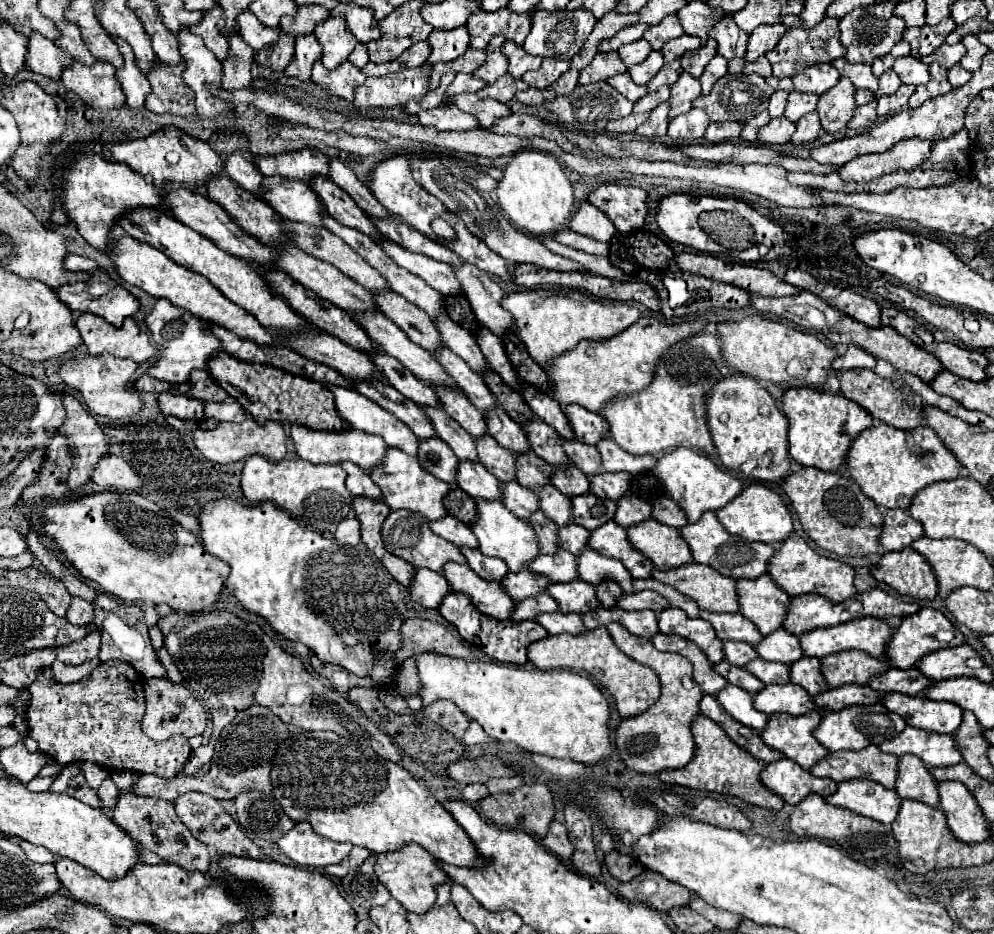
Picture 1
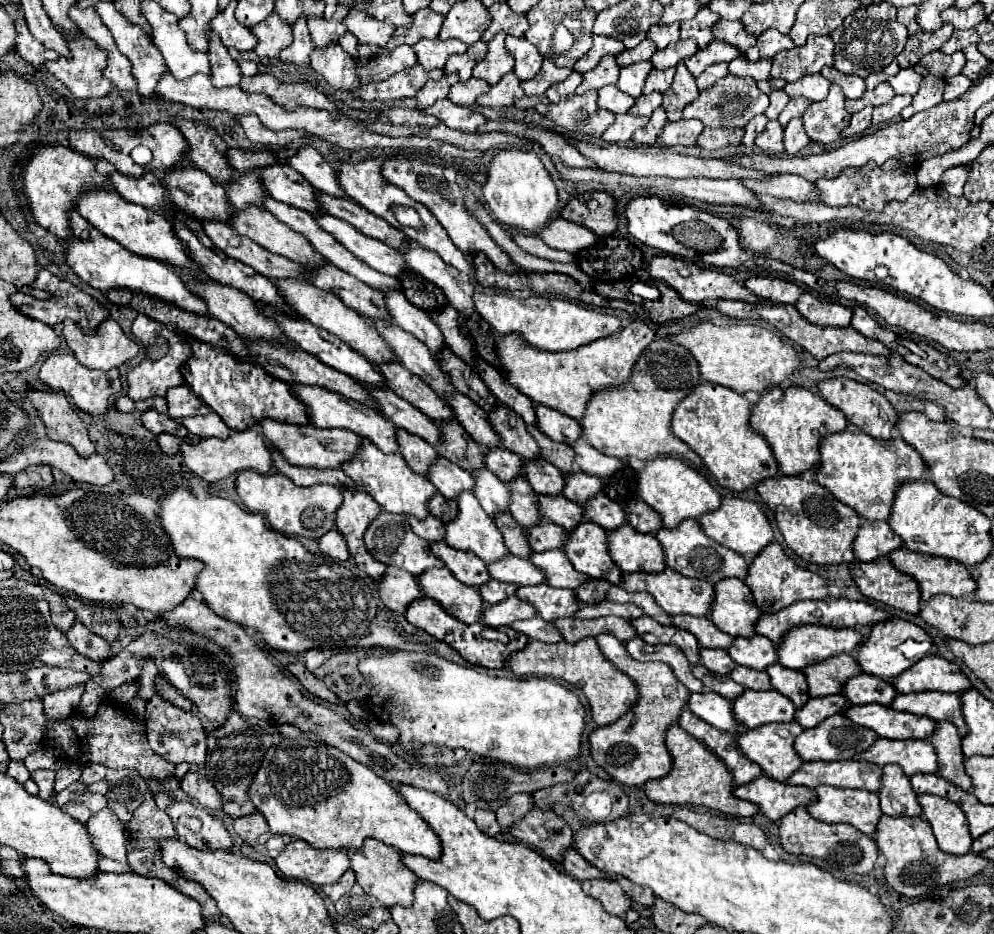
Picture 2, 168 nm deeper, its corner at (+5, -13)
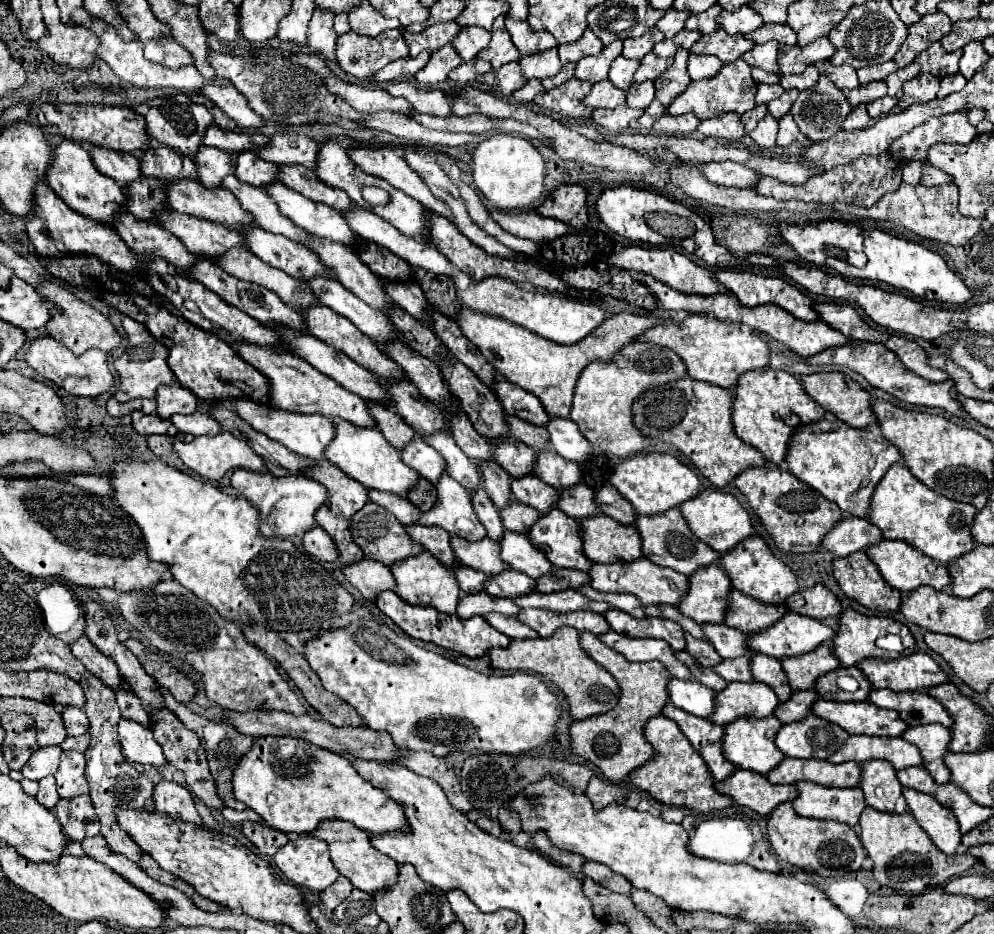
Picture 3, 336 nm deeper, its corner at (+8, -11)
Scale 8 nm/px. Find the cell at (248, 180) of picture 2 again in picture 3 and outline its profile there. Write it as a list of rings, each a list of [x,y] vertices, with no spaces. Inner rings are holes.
[[[202,144],[192,162],[196,162],[196,170],[200,170],[200,182],[204,182],[206,188],[220,188],[222,178],[226,174],[234,174],[232,156],[212,146]]]

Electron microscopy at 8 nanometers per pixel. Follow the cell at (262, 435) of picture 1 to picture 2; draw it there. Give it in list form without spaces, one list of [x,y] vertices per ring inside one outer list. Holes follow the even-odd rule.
[[[249,428],[249,430],[233,430],[231,436],[227,440],[221,438],[203,438],[199,444],[181,444],[181,454],[185,460],[185,466],[195,472],[199,478],[207,480],[207,482],[217,482],[227,478],[233,472],[241,472],[241,470],[255,470],[259,474],[267,474],[273,466],[271,460],[271,446],[267,444],[265,436],[261,430],[257,428]]]

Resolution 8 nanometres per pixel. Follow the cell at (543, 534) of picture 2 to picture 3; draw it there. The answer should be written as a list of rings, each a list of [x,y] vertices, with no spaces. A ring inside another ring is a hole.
[[[516,500],[498,512],[500,512],[504,528],[512,532],[526,532],[540,518],[538,510],[534,510],[532,506],[524,506]]]

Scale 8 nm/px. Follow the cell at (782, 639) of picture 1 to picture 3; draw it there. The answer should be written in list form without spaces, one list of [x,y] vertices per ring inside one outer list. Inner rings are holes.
[[[702,624],[704,636],[708,642],[716,648],[716,652],[722,658],[736,658],[736,656],[746,656],[752,658],[752,652],[746,648],[746,634],[730,628],[726,624]]]

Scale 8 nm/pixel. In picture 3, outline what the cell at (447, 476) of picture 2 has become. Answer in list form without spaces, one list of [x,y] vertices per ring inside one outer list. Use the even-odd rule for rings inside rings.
[[[414,438],[408,446],[404,446],[400,456],[404,464],[414,468],[420,476],[428,478],[432,484],[436,484],[440,474],[446,470],[446,464],[440,454],[426,442],[422,442],[422,438]]]

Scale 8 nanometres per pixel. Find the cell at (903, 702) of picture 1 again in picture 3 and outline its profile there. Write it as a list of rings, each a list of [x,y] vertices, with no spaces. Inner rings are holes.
[[[816,700],[812,714],[838,724],[848,734],[900,736],[906,724],[894,710],[878,708],[870,702],[826,702]]]

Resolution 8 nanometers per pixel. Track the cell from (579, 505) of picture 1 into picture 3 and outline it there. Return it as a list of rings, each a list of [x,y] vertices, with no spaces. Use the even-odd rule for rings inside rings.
[[[528,474],[522,478],[512,478],[510,490],[518,502],[528,504],[528,506],[540,510],[542,514],[552,510],[552,506],[556,504],[556,498],[558,498],[558,494],[556,494],[558,490],[554,490],[546,482],[540,482],[540,478],[536,478],[534,474]]]

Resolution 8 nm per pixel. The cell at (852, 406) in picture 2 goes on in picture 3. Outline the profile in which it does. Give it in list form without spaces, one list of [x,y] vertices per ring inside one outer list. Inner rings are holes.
[[[822,372],[802,376],[800,382],[814,402],[848,426],[866,428],[876,424],[870,408],[870,394],[850,376],[844,376],[842,372]]]

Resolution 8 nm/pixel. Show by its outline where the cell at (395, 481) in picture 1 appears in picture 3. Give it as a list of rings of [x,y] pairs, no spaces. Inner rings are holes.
[[[332,418],[332,422],[336,426],[336,436],[330,442],[330,446],[326,448],[324,456],[332,464],[340,466],[340,470],[344,470],[344,474],[358,480],[366,488],[392,492],[392,494],[406,498],[408,490],[418,482],[418,474],[416,474],[416,470],[412,470],[410,466],[406,466],[402,462],[400,452],[394,446],[388,446],[384,436],[376,428],[354,426],[352,422],[346,422],[342,418]]]

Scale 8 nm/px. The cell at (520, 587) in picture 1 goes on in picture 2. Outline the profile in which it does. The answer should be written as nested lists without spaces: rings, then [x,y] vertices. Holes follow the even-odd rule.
[[[489,580],[483,588],[479,588],[483,600],[487,604],[499,604],[503,602],[509,594],[511,594],[511,586],[505,582],[497,582],[497,580]]]

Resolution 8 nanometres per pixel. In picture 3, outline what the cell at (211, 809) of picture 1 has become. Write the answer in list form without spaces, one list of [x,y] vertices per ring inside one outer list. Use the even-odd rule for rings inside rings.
[[[160,780],[158,784],[154,784],[152,800],[154,800],[154,806],[158,812],[170,814],[176,820],[194,822],[194,824],[202,826],[202,818],[194,808],[192,794],[182,784]]]

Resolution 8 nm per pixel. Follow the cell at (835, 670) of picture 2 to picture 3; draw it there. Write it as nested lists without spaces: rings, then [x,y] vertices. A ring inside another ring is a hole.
[[[824,642],[816,650],[810,650],[808,654],[796,658],[782,658],[780,664],[788,676],[792,690],[810,690],[822,674],[832,672],[840,666],[836,656],[832,654],[830,642]]]

